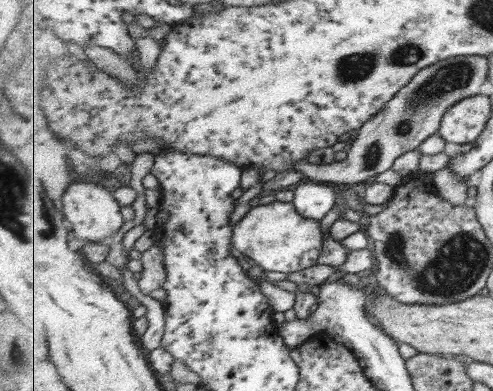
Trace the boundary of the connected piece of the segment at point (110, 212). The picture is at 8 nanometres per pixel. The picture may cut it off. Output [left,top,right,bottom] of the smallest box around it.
[62,179,126,242]

